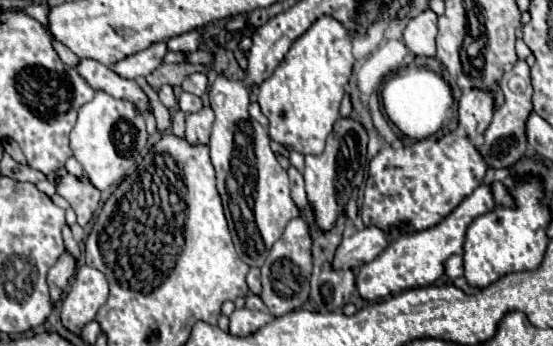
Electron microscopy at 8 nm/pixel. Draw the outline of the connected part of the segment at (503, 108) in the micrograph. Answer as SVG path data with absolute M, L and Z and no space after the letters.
M518 59L518 63L512 67L512 71L504 73L504 77L500 79L500 89L504 93L504 103L494 111L494 119L484 133L486 141L480 147L484 161L488 163L488 167L494 167L494 169L508 167L526 153L524 123L532 111L532 99L530 99L532 97L532 83L530 83L530 69L524 59Z

